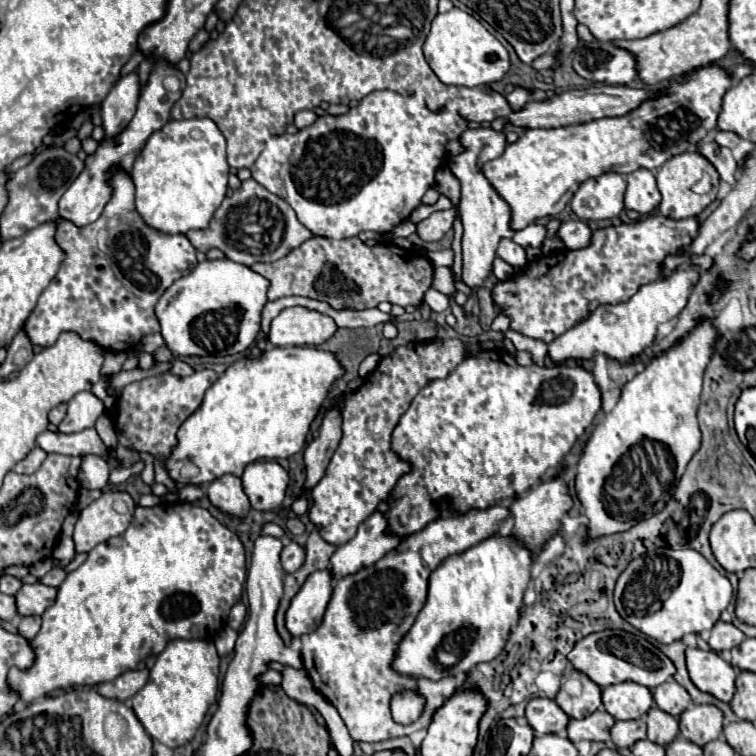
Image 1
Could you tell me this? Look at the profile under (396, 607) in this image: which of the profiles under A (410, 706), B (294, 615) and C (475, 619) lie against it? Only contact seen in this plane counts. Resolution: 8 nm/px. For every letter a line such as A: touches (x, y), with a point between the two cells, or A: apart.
A: touches (403, 692)
B: touches (323, 614)
C: touches (398, 647)

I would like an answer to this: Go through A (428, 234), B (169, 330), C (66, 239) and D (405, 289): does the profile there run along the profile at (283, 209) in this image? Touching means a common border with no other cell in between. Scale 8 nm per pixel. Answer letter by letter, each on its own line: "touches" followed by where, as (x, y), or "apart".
A: apart
B: touches (236, 261)
C: touches (192, 244)
D: touches (284, 255)

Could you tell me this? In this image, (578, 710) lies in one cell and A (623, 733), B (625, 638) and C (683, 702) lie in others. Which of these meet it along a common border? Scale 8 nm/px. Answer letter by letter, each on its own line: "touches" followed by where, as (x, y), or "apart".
A: apart
B: touches (588, 677)
C: apart

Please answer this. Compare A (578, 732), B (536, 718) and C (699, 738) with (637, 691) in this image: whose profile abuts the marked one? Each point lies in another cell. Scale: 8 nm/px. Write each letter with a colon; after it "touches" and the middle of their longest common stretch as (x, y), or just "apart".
A: touches (608, 713)
B: apart
C: apart

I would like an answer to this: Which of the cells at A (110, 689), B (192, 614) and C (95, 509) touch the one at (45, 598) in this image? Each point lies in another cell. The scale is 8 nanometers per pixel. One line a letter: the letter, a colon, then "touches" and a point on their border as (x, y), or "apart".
A: apart
B: touches (52, 603)
C: apart

